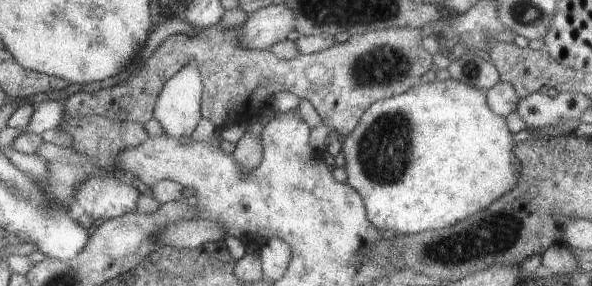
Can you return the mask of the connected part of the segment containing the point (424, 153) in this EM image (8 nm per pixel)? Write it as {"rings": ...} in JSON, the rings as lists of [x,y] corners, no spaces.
{"rings":[[[451,77],[445,80],[436,79],[424,84],[417,83],[402,94],[370,103],[369,107],[359,116],[357,125],[346,136],[340,138],[342,143],[340,151],[345,160],[343,166],[346,169],[345,181],[363,197],[367,218],[379,231],[393,230],[396,233],[408,235],[446,228],[485,209],[491,202],[496,201],[516,185],[520,177],[520,160],[516,158],[511,137],[513,135],[509,133],[505,119],[501,115],[497,117],[496,113],[491,113],[484,91],[473,83],[465,80],[458,82]]]}

